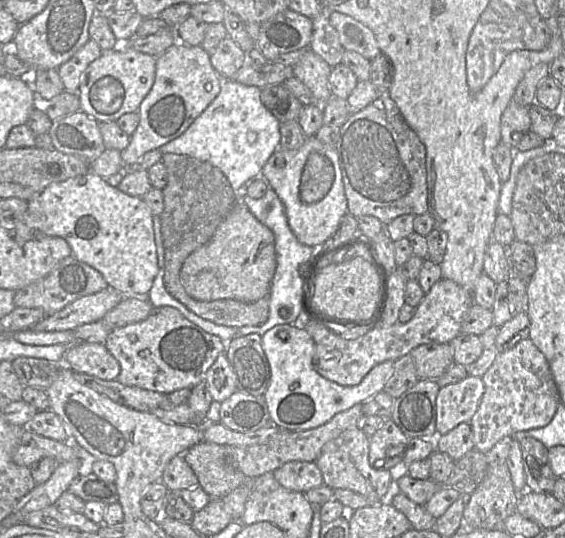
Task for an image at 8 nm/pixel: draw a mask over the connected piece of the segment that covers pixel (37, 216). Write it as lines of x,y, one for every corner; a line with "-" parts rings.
88,172
83,175
69,178
65,181
48,185
28,199
27,204
28,208
25,213
25,217
27,216
27,225
29,227
35,227
38,231
48,236
63,238
69,244
72,256
99,271
108,283
109,287
117,290
123,295
138,295
145,296
147,298
147,294
152,287
153,281
159,272
159,267
154,238
152,211
141,197
130,196
119,190
117,187
109,185
104,178
93,174
92,172

